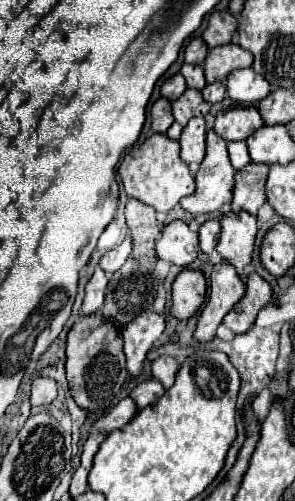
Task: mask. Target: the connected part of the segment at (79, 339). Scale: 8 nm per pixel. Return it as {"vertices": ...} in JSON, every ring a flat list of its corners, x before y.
{"vertices":[[101,314,85,316,73,324,67,336,67,380,69,392,79,408,95,416,105,414,113,406,113,398,119,394,123,382,127,380,123,338,113,322,107,322]]}

